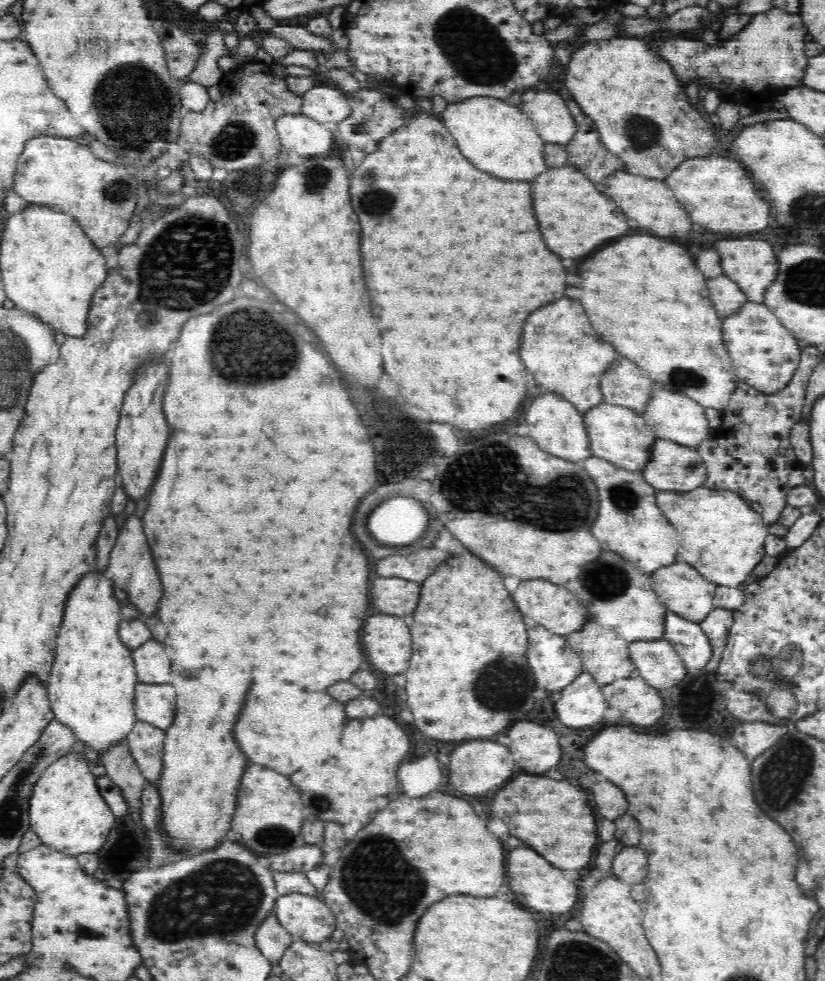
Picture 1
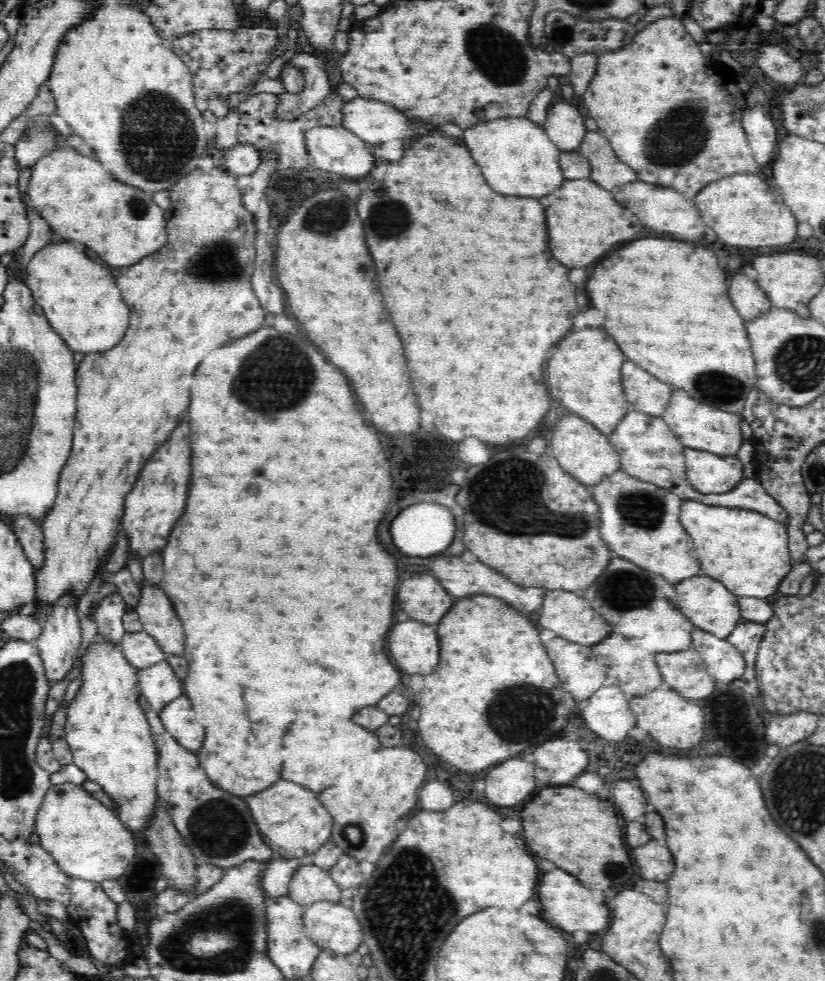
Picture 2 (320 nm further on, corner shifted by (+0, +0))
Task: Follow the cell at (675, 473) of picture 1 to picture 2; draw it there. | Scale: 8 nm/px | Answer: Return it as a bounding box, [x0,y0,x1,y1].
[683,449,744,494]

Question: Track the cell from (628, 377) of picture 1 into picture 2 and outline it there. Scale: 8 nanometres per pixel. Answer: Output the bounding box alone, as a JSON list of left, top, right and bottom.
[621,360,674,417]

